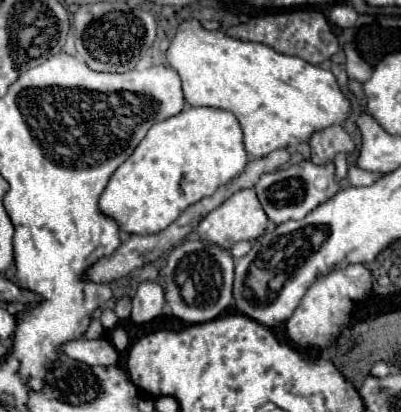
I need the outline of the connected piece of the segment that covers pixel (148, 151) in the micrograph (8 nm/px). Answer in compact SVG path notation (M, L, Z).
M187 107L185 113L149 129L141 145L109 179L99 207L119 223L121 231L153 235L169 227L189 205L241 175L245 165L247 151L237 117L213 107Z

